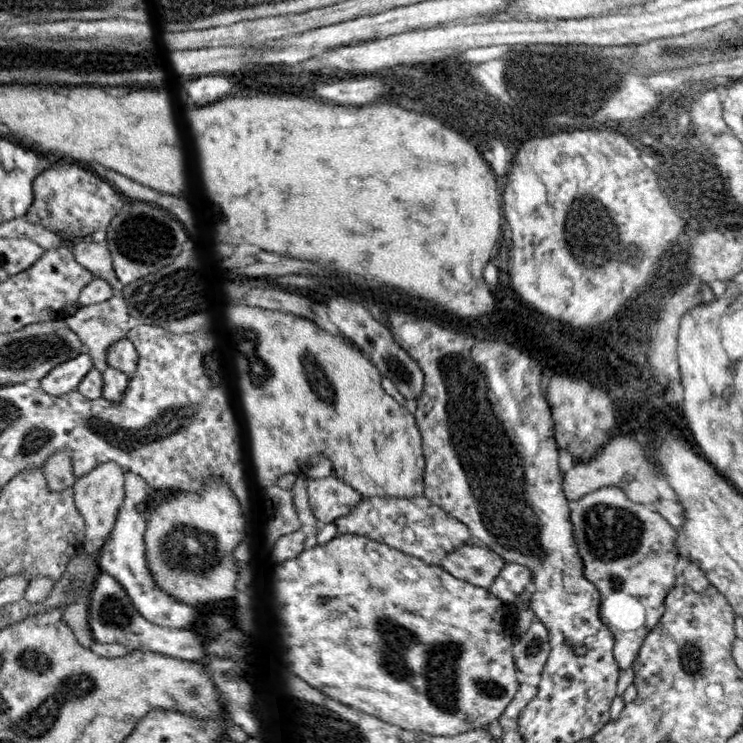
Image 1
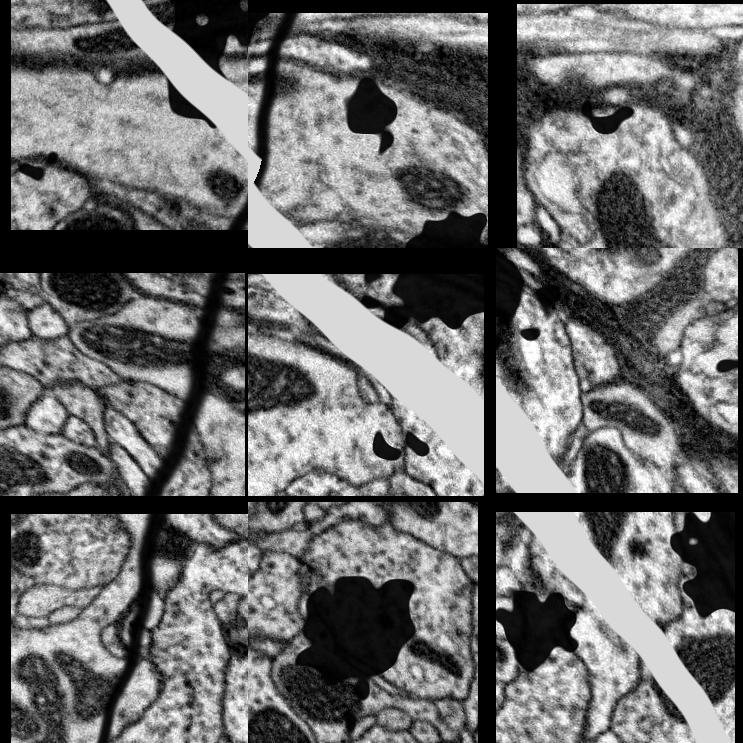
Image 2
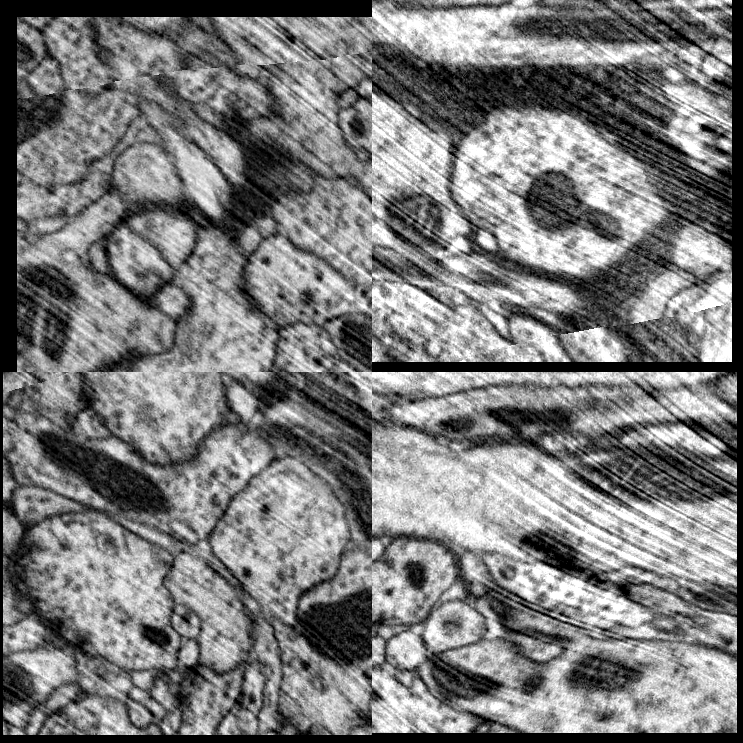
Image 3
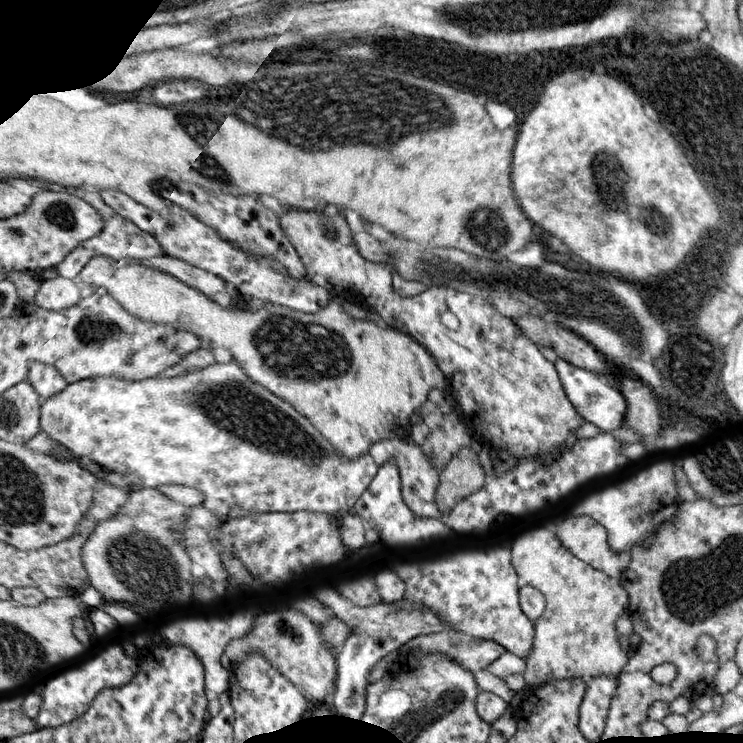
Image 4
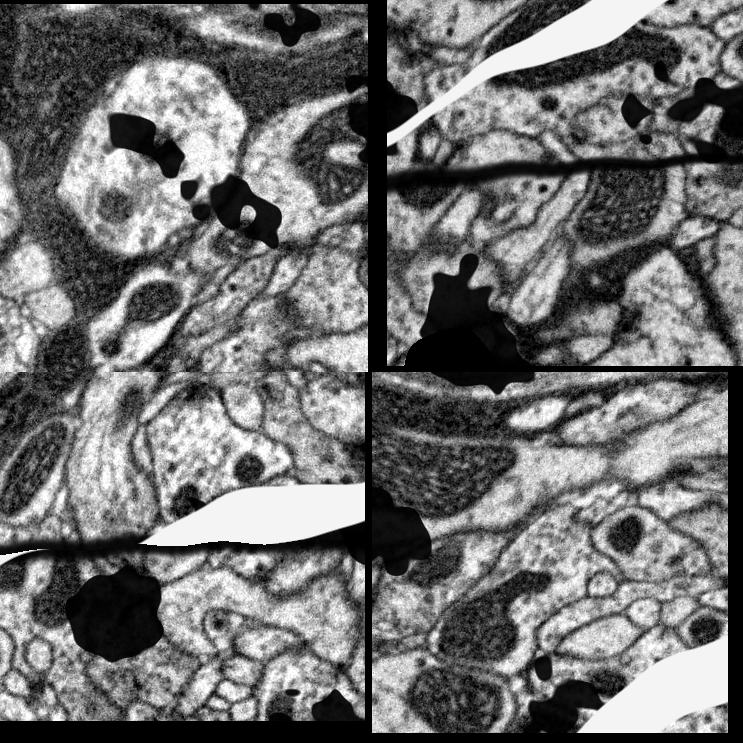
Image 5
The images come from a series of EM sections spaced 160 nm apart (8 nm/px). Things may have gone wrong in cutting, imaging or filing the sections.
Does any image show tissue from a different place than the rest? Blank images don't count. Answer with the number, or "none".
none

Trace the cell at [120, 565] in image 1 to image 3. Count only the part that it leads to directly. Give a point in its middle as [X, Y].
[172, 231]

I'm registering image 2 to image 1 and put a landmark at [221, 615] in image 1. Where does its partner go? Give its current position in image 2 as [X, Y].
[194, 619]

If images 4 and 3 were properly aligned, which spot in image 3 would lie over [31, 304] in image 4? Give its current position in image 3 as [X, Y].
[388, 657]

